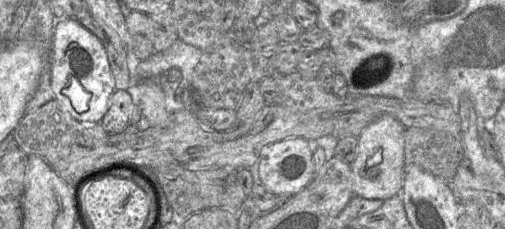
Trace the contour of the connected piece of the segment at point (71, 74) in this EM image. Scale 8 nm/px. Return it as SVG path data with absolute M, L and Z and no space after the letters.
M75 18L60 19L54 26L50 51L50 80L54 99L83 124L99 123L116 91L104 44Z

